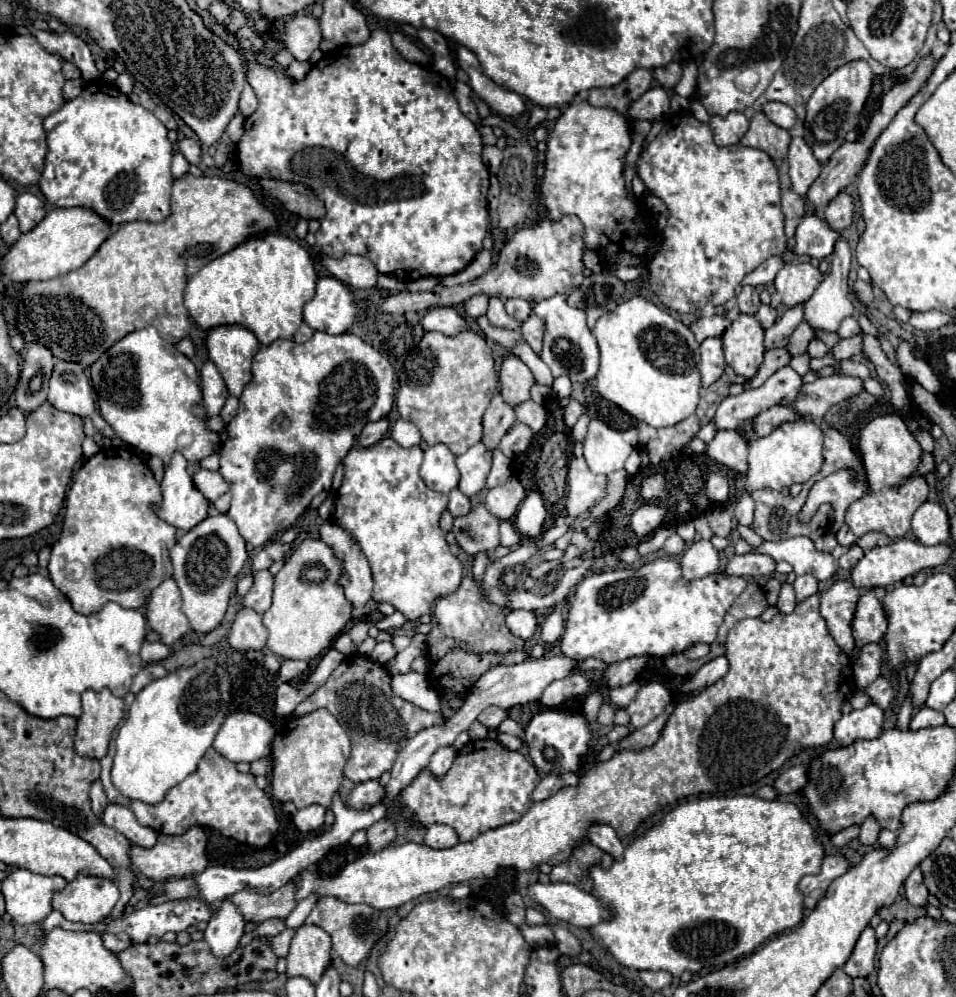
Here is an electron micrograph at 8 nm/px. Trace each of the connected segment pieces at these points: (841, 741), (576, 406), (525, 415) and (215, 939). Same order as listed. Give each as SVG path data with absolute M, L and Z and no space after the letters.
M868 705L860 711L850 711L834 725L834 739L840 747L846 747L858 739L876 739L884 721L884 711L878 705Z
M572 397L570 399L570 403L566 405L566 409L564 409L564 421L566 421L566 425L572 429L574 427L574 423L578 421L578 417L580 417L580 413L582 413L582 405Z
M530 399L516 407L516 419L526 423L534 433L538 433L546 423L546 409L544 409L544 405L538 405Z
M224 899L218 911L208 921L204 941L210 945L216 957L226 957L238 947L244 927L246 927L244 915L236 909L236 905L232 905L230 899Z

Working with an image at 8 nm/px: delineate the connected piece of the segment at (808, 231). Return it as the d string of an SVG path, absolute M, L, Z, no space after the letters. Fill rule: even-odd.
M806 215L796 229L796 247L794 253L810 255L816 259L828 257L840 239L840 231L832 229L822 215Z

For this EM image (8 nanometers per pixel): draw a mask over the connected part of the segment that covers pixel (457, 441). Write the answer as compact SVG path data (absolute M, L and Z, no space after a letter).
M466 329L456 337L444 337L444 333L428 331L424 333L422 341L408 353L404 371L404 377L400 377L396 407L404 421L412 421L420 429L420 435L428 445L444 443L454 455L462 455L468 451L468 447L482 439L482 415L490 399L498 393L498 373L494 367L492 349L480 333Z

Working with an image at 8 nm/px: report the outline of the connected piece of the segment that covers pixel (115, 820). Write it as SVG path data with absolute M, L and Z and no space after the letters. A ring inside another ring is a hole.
M108 805L104 809L104 815L102 815L102 821L104 825L116 829L118 833L122 833L130 843L134 845L140 845L140 847L146 847L150 849L154 843L156 843L156 837L158 833L150 827L142 827L136 819L136 815L128 809L128 807L122 807L122 805Z

